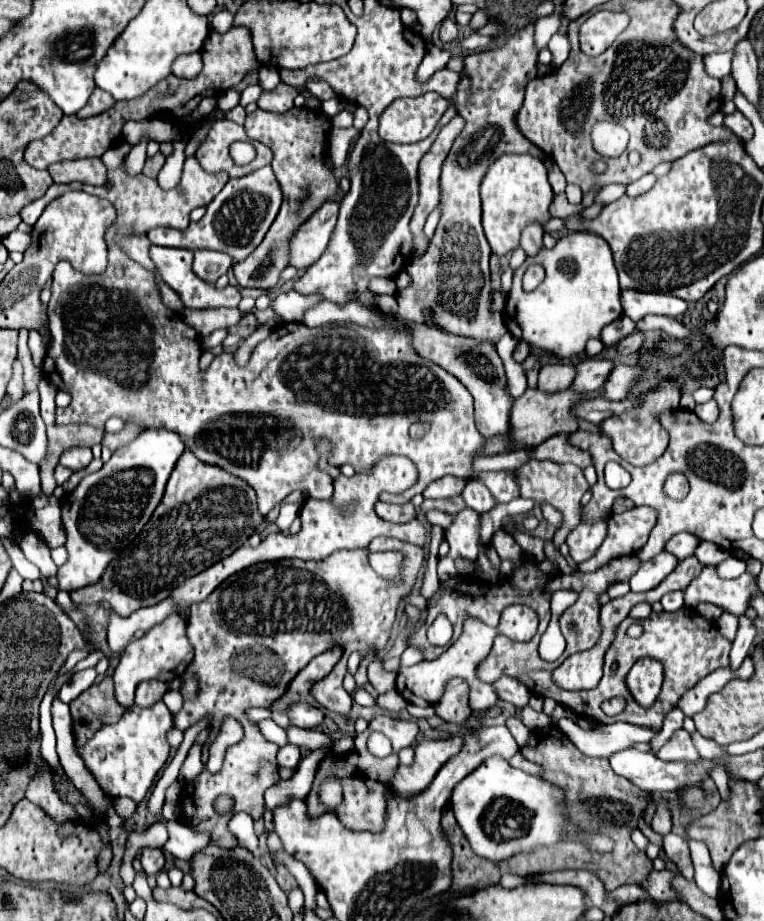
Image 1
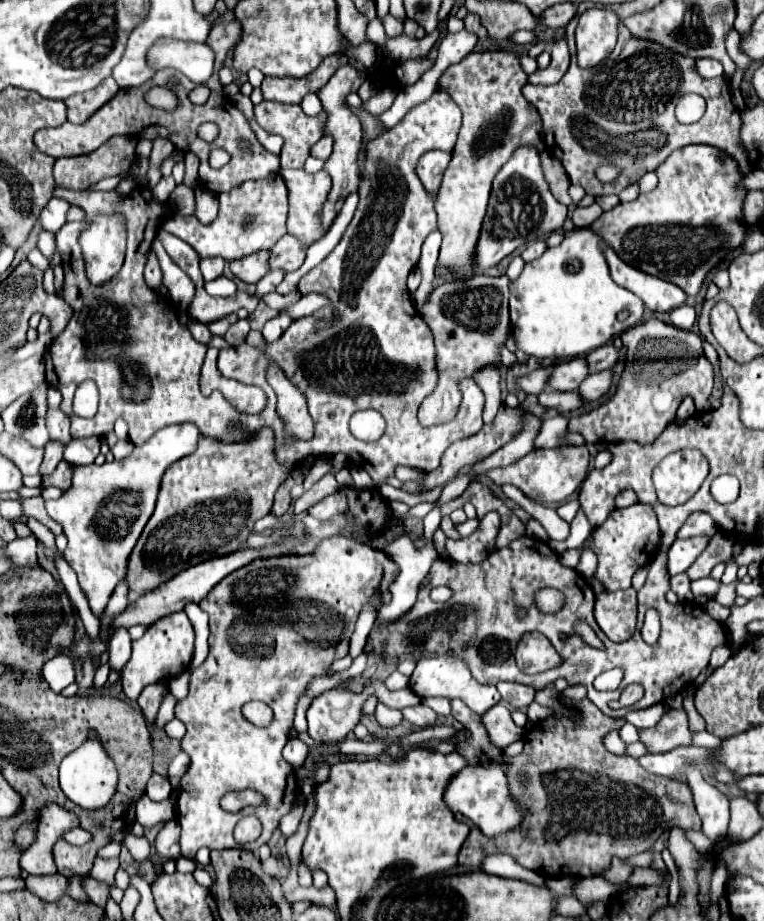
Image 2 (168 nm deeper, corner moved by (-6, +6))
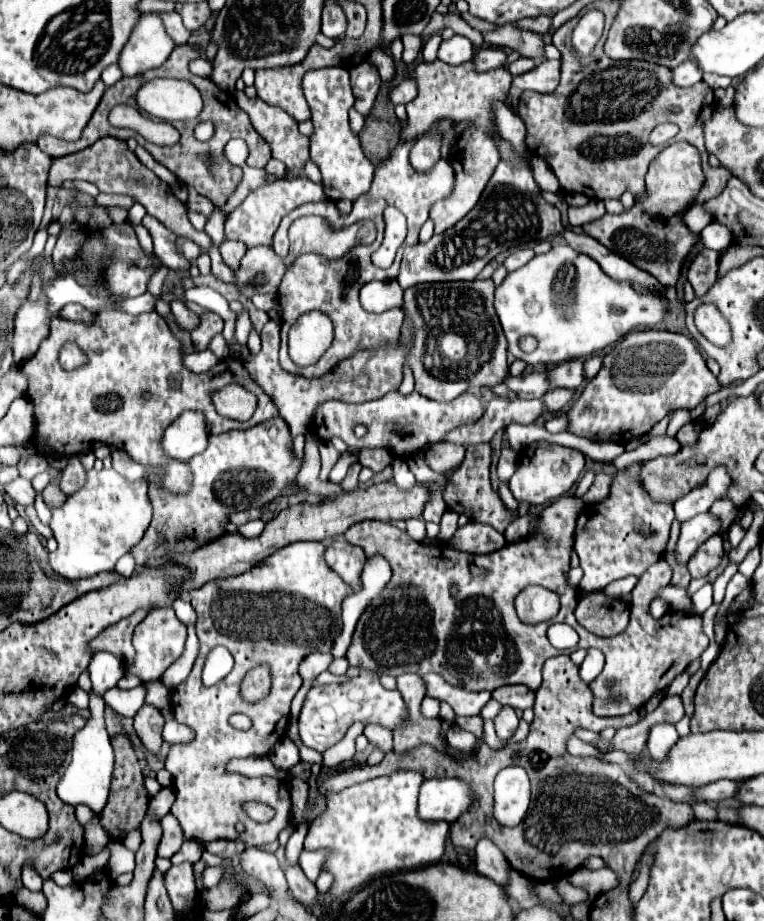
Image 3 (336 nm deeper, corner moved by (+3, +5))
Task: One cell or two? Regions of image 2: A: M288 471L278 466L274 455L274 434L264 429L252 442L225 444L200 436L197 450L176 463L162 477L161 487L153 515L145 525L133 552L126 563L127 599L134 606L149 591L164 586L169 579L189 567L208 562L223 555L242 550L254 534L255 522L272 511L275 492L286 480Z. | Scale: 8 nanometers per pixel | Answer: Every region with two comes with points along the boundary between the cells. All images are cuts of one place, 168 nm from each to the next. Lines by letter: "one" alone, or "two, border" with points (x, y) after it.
A: one

